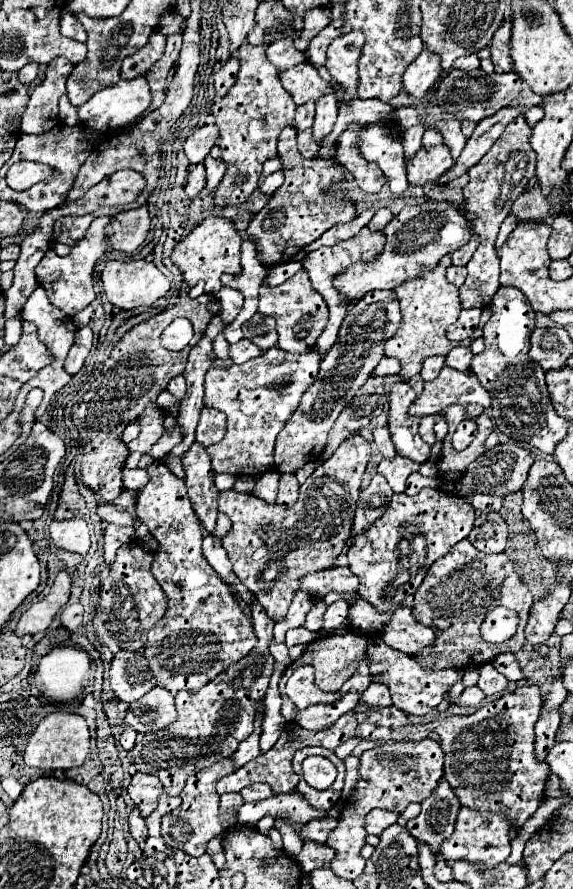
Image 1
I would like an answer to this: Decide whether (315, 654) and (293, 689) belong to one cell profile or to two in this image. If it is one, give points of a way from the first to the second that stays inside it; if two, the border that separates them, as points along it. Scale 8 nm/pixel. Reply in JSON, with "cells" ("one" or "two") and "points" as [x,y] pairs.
{"cells":"two","points":[[299,710],[290,697],[285,694],[286,683],[296,669],[305,665],[312,666],[315,669],[314,683],[316,687],[325,692]]}

